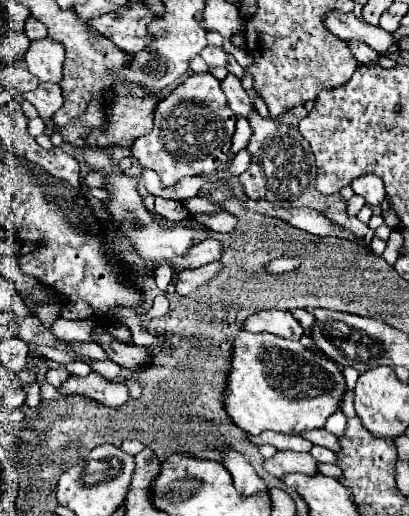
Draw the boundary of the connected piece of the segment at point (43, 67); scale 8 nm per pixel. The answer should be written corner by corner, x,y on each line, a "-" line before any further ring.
42,38
32,40
24,58
24,68
42,82
58,84
62,80
62,62
64,62
64,44

